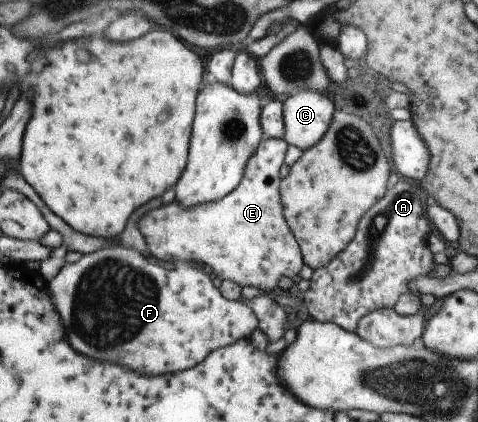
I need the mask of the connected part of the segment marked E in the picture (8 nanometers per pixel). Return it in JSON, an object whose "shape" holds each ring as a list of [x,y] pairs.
{"shape":[[[263,137],[245,162],[241,182],[219,200],[181,208],[177,200],[151,209],[139,220],[139,232],[147,242],[150,258],[166,265],[192,263],[222,280],[259,290],[273,290],[281,276],[293,278],[304,264],[295,238],[283,218],[279,196],[279,169],[287,143],[283,138]]]}

